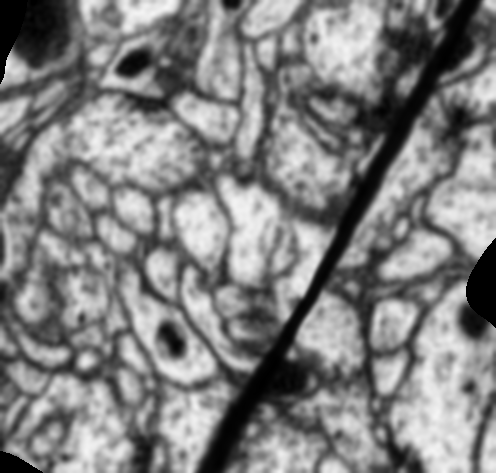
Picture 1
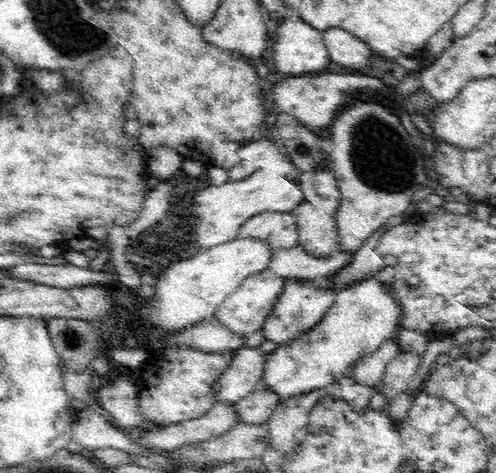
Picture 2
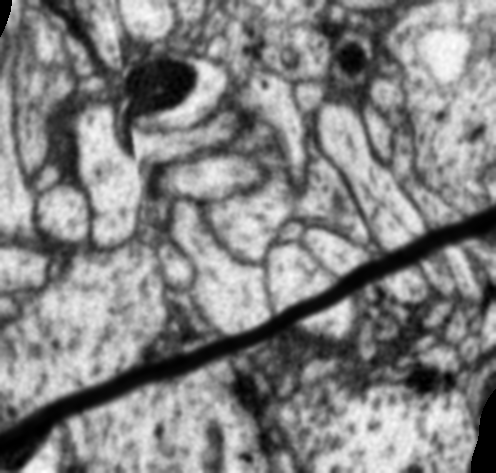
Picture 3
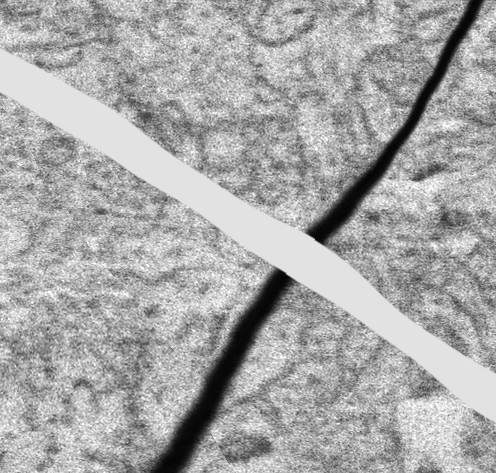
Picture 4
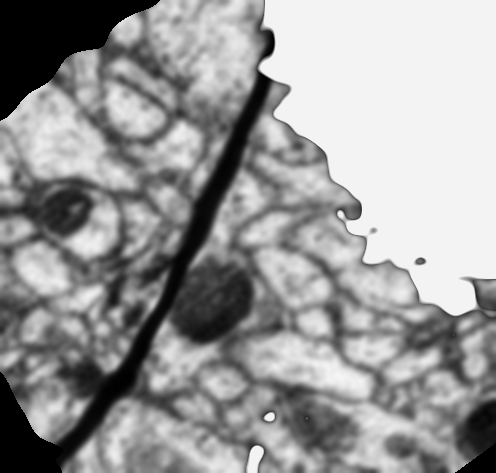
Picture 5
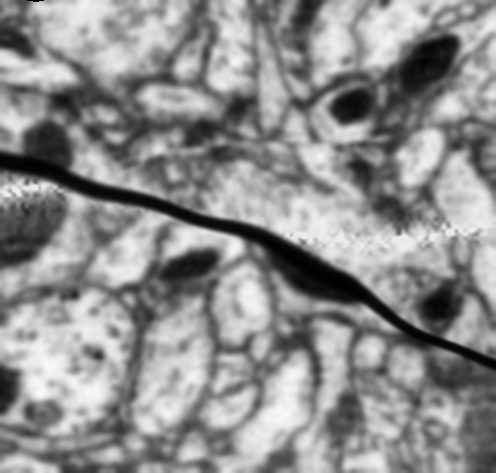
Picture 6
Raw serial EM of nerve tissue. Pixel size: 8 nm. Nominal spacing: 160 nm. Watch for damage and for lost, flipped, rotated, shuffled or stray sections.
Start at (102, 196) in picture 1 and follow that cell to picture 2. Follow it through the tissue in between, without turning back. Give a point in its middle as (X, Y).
(223, 417)

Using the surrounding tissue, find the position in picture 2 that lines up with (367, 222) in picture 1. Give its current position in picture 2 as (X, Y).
(211, 96)

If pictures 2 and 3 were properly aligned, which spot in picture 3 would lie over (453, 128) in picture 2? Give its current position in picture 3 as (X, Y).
(142, 20)

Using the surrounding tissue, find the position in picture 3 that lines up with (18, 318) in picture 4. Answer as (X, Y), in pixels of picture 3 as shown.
(253, 458)

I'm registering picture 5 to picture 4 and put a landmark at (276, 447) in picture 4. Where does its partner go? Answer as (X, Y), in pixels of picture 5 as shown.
(323, 447)

